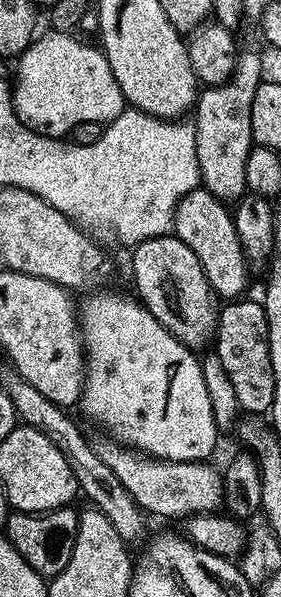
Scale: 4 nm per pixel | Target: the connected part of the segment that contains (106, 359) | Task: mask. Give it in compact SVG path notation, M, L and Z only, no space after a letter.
M100 290L98 293L91 293L86 296L87 299L81 303L81 330L83 333L83 345L87 357L87 379L83 382L83 398L81 400L81 408L95 423L100 423L104 427L108 436L114 437L118 442L138 449L140 452L146 453L157 459L185 459L195 461L200 458L202 451L207 451L215 443L215 435L217 428L213 419L212 406L209 403L208 390L205 389L205 382L202 376L201 359L192 348L186 347L181 341L177 341L177 337L173 337L161 325L161 321L157 321L157 317L153 317L153 313L149 313L149 309L139 302L138 298L130 297L126 299L123 295L110 295L109 292Z

